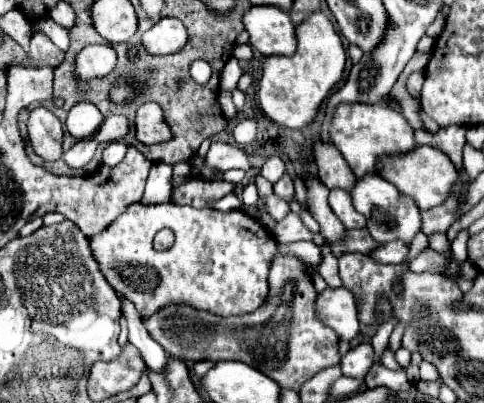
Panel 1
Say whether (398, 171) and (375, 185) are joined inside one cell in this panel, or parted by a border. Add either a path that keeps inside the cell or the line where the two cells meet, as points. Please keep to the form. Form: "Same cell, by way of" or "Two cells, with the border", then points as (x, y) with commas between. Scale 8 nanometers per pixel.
Two cells, with the border (378, 173), (386, 181), (395, 185), (402, 195), (411, 197), (416, 202), (419, 210), (421, 210)

